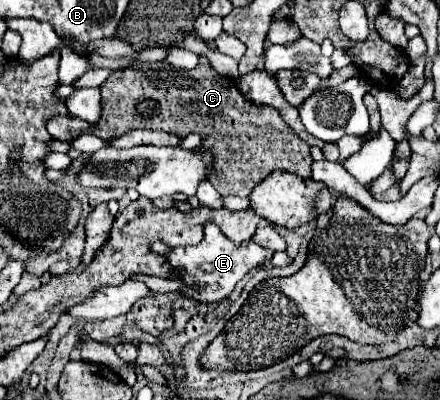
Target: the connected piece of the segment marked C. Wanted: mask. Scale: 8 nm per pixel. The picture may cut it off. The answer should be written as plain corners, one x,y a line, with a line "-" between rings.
205,56
199,58
199,64
193,70
175,70
173,66
127,66
117,70
107,82
101,84
101,96
103,96
103,118
99,120
95,134
103,140
119,138
129,130
135,128
147,128
147,130
165,130
175,132
179,136
187,136
191,132
199,132
203,136
203,142
215,146
219,150
219,162
223,162
223,150
235,150
235,158
231,162
223,162
223,174
211,182
215,190
221,196
249,196
251,190
263,182
273,170
293,172
301,178
311,176
311,154
309,144
303,142
271,106
251,106
239,94
239,88
235,82
211,68

